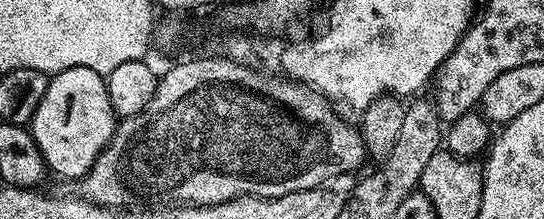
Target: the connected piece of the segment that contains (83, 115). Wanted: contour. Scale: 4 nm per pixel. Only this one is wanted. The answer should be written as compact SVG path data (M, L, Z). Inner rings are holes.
M73 66L48 79L45 98L41 98L41 106L37 106L33 114L29 131L48 169L75 182L91 169L103 147L111 141L116 123L104 73L85 66Z

